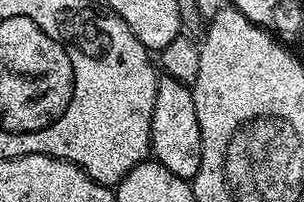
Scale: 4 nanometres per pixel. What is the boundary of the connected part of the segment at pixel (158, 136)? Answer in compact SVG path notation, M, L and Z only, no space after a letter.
M167 77L157 82L152 118L151 154L155 162L170 169L170 173L189 181L195 179L198 165L202 165L202 133L198 125L198 113L194 109L192 87L189 84Z

